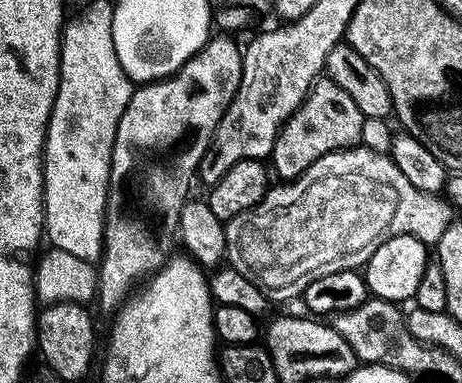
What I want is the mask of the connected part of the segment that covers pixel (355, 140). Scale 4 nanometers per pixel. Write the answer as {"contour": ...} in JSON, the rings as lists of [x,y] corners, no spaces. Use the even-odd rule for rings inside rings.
{"contour":[[[318,80],[316,84],[313,85],[313,89],[310,90],[309,95],[307,95],[305,97],[305,103],[302,104],[302,106],[300,106],[300,108],[298,108],[298,110],[296,112],[293,113],[293,118],[291,119],[291,121],[286,124],[285,129],[282,130],[281,134],[279,135],[279,137],[277,138],[277,143],[275,144],[275,148],[273,149],[273,157],[271,159],[271,166],[272,169],[275,171],[276,174],[276,170],[277,169],[277,174],[279,177],[278,179],[281,180],[293,180],[295,178],[298,177],[299,171],[302,168],[306,168],[310,165],[312,165],[313,162],[315,162],[316,160],[318,160],[319,158],[323,157],[323,156],[327,156],[327,154],[329,152],[332,152],[332,150],[345,150],[349,147],[358,145],[358,143],[360,143],[362,141],[361,138],[364,136],[365,134],[365,126],[367,126],[367,119],[364,117],[364,115],[361,114],[360,110],[359,110],[359,105],[355,104],[355,102],[353,100],[351,100],[351,96],[349,96],[347,94],[347,92],[345,92],[343,89],[339,88],[339,86],[331,81],[328,80]]]}

